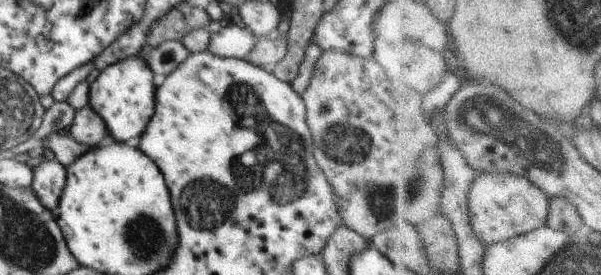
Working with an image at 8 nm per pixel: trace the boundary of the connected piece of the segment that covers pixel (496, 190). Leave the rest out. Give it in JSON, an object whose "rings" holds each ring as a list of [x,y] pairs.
{"rings":[[[479,173],[470,192],[470,213],[475,232],[489,246],[546,227],[551,205],[552,199],[538,184],[513,173]]]}

